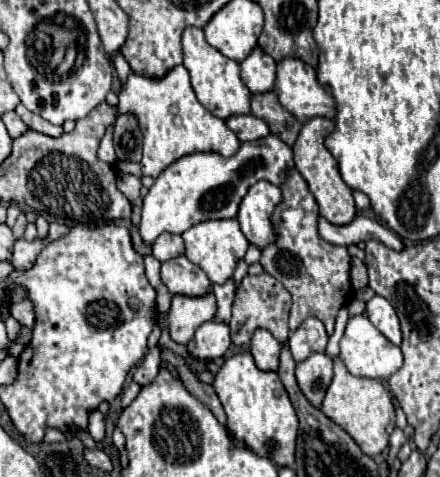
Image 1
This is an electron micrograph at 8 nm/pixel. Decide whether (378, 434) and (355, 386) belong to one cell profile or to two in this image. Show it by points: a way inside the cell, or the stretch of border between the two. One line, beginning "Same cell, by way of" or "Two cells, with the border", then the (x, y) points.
Same cell, by way of (365, 416)

